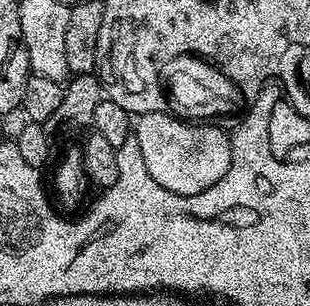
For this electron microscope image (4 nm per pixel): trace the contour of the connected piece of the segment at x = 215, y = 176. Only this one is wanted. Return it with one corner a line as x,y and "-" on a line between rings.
143,113
133,122
132,137
140,143
140,155
144,155
144,164
148,166
148,175
160,183
168,191
176,195
200,195
200,191
208,191
228,171
232,163
231,134
225,133
222,127
214,123
191,123
189,120
173,117
171,113

